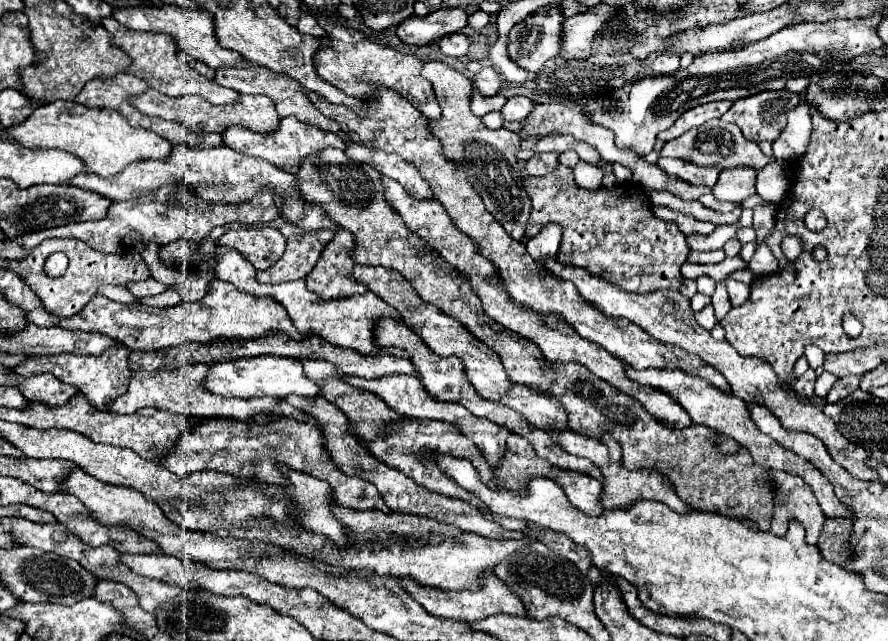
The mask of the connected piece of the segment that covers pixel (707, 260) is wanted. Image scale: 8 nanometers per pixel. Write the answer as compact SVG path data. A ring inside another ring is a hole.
M712 250L712 252L690 252L688 262L698 262L698 264L716 264L726 258L724 250Z

